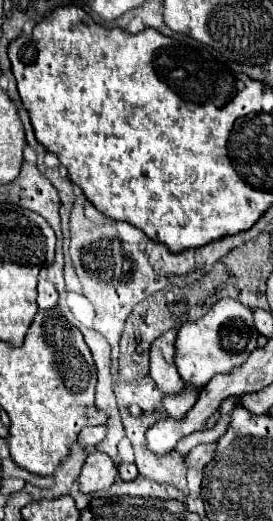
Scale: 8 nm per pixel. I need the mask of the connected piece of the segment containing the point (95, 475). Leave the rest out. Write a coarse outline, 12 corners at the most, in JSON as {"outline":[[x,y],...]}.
{"outline":[[101,451],[87,455],[81,493],[93,493],[113,485],[117,467]]}

